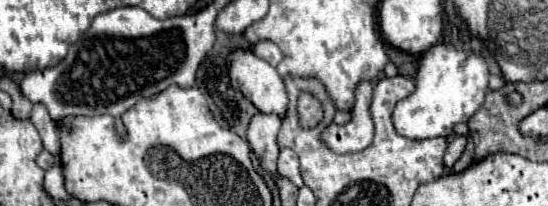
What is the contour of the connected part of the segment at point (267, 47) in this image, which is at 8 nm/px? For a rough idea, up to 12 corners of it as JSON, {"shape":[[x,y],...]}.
{"shape":[[256,42],[252,50],[262,60],[278,66],[284,58],[274,42]]}

